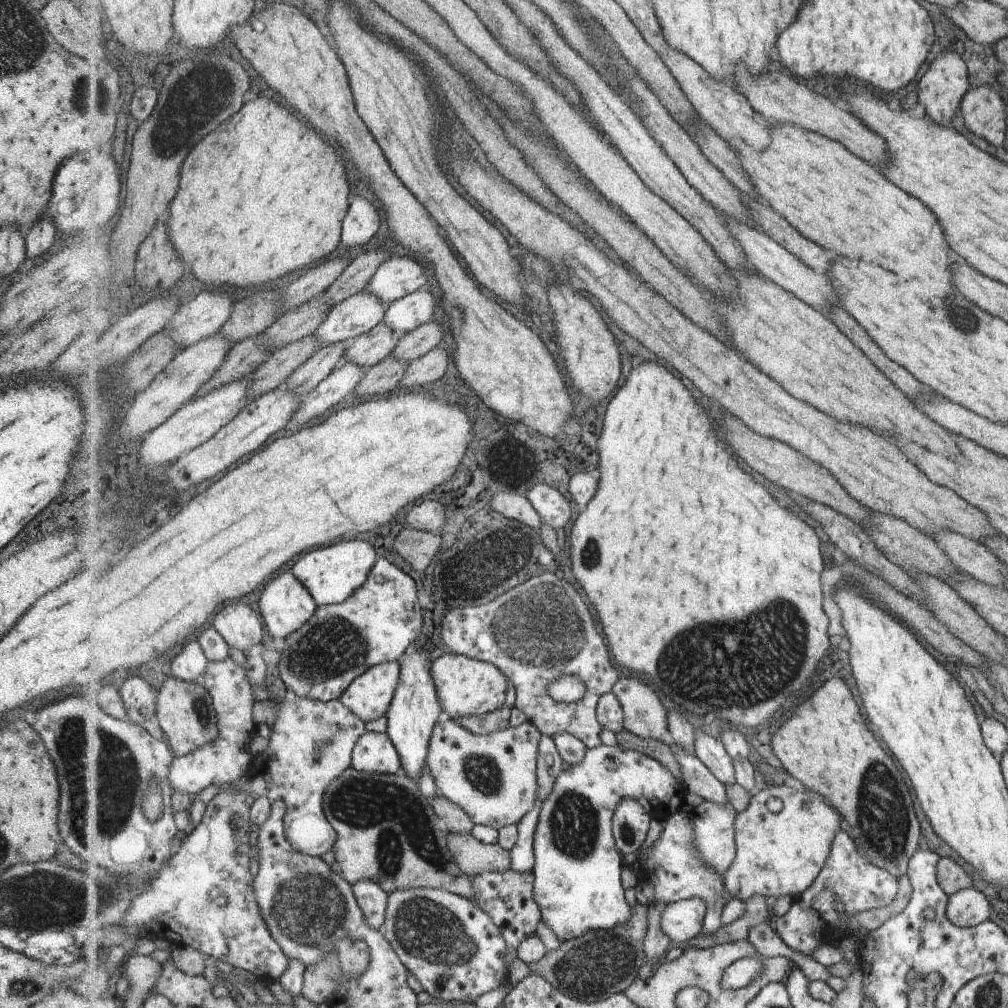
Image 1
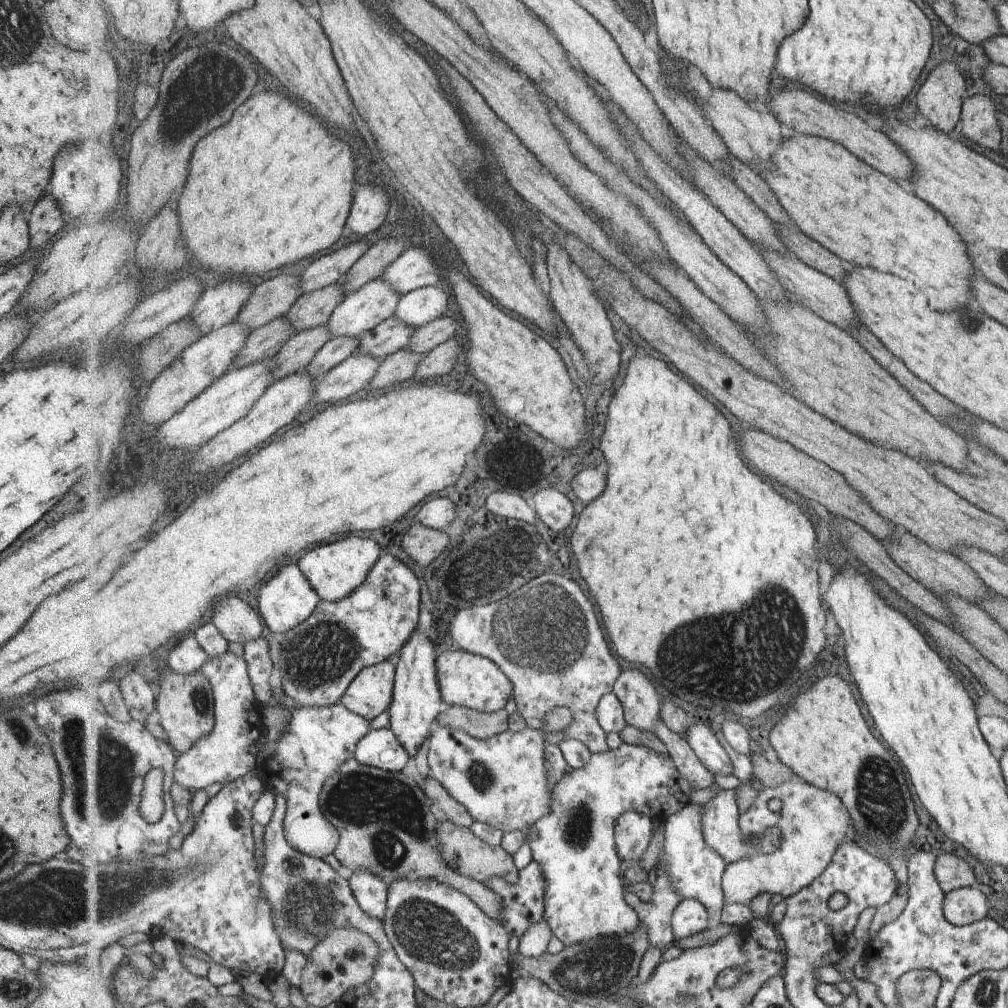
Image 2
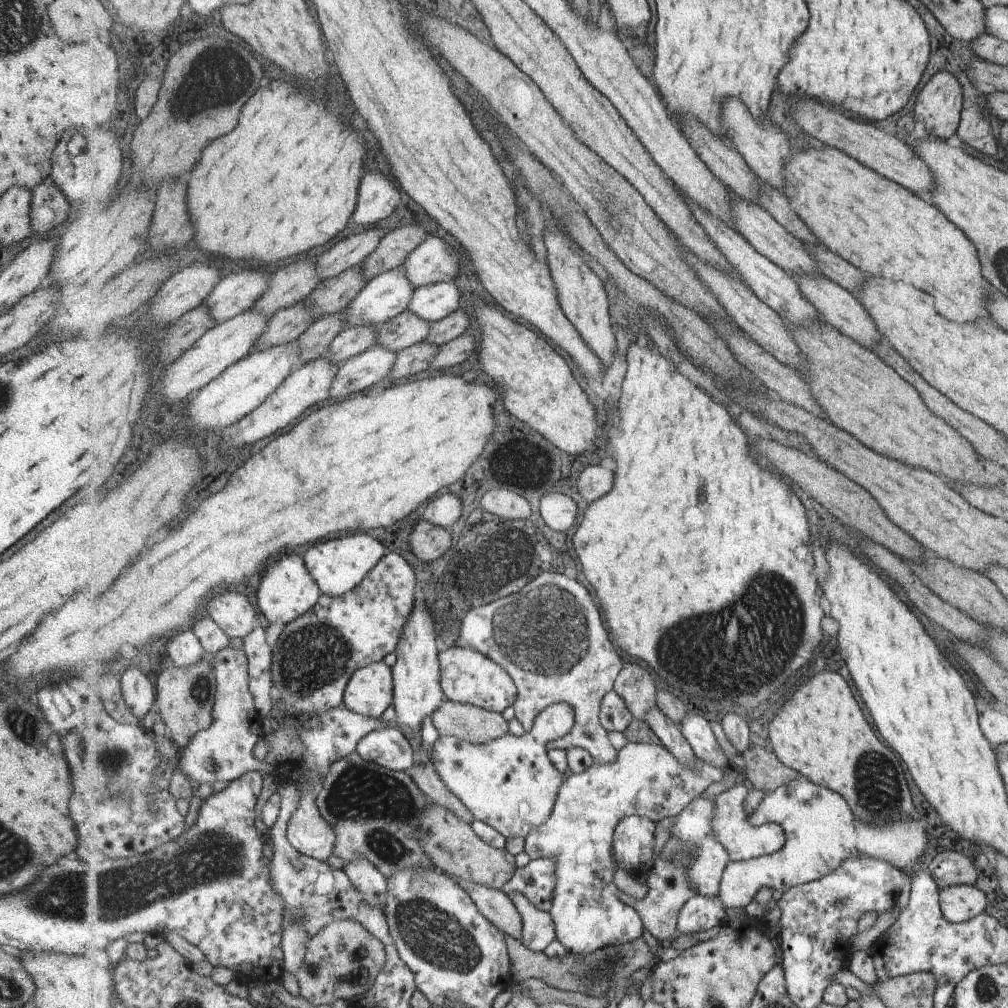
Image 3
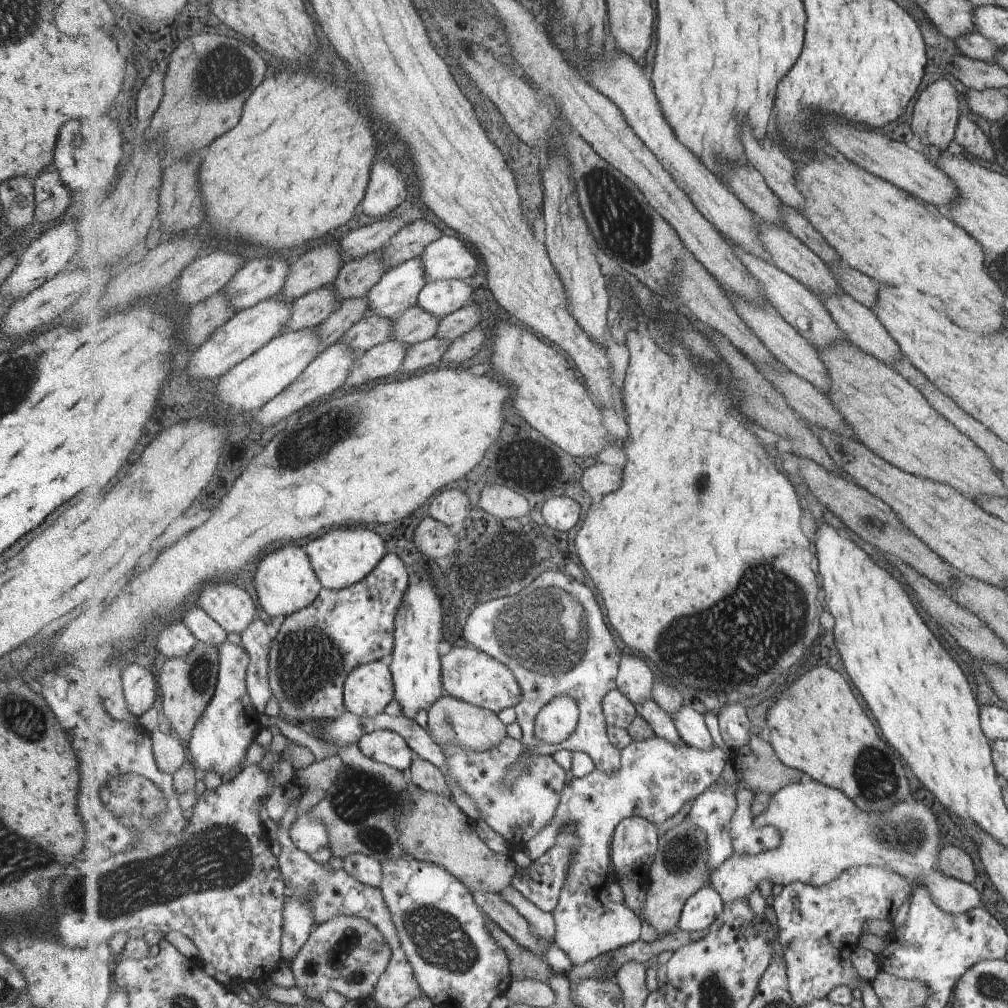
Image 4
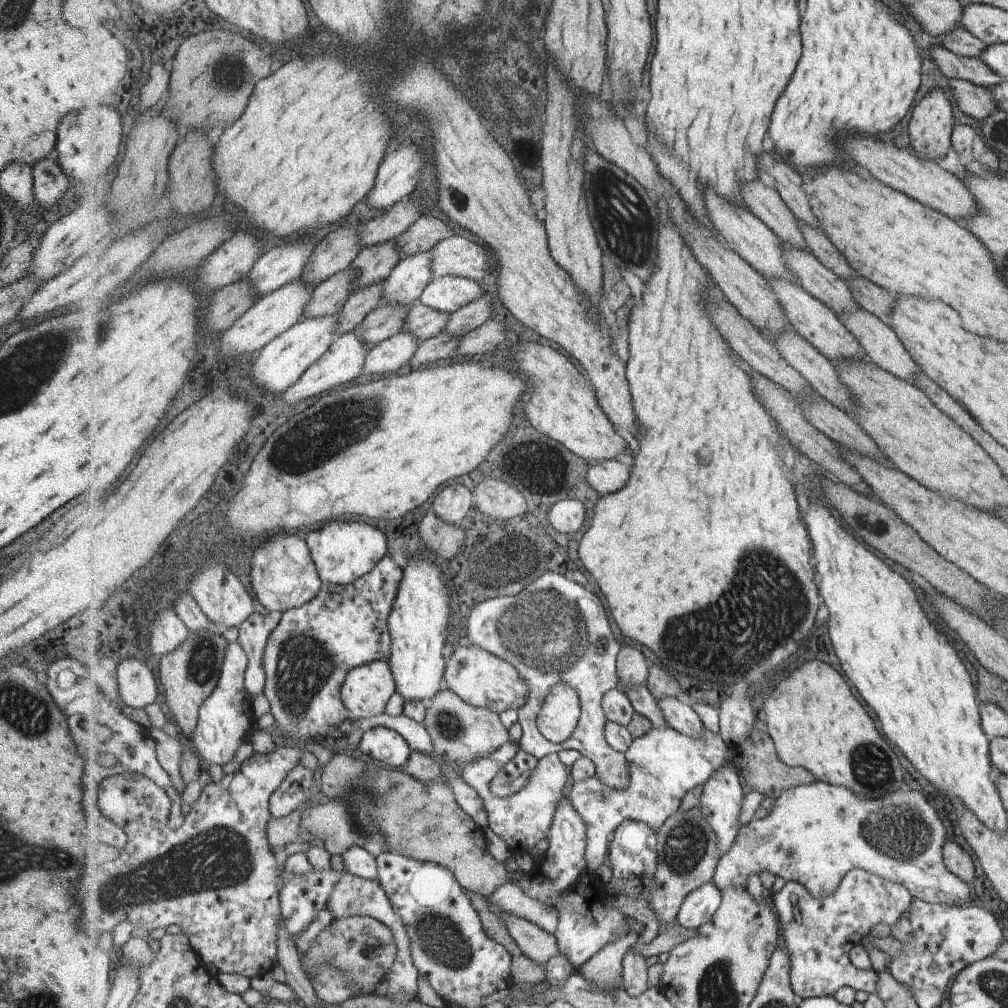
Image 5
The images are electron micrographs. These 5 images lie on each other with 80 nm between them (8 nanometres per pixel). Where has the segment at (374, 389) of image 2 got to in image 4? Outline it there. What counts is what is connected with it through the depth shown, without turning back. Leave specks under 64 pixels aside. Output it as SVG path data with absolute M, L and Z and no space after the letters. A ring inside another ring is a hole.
M431 337L429 340L414 344L407 350L406 360L400 368L405 374L415 374L427 366L437 364L443 359L452 341L448 338Z

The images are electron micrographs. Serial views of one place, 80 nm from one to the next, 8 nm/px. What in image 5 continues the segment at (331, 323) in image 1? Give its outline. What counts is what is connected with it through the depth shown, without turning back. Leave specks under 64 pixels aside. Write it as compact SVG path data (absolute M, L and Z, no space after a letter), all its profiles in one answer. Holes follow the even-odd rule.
M431 251L404 257L385 281L383 302L403 306L419 301L434 278L434 256Z

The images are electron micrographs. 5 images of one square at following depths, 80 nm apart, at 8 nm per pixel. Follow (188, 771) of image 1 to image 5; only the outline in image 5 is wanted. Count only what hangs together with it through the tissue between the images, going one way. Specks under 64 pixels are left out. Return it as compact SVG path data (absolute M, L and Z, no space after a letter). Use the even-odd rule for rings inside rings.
M230 643L222 673L218 682L218 688L206 698L205 704L198 712L198 725L191 739L205 764L215 764L220 768L227 762L235 761L235 756L241 748L241 744L249 741L253 732L255 717L252 709L251 695L245 690L245 672L247 672L249 658L240 644Z

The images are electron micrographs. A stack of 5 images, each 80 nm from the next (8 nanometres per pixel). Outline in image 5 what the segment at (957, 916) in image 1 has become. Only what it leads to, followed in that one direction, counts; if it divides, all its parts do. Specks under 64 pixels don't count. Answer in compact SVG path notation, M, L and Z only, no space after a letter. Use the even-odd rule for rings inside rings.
M815 781L786 790L776 799L775 808L769 816L754 819L743 825L734 844L719 861L713 883L724 891L734 886L748 886L751 876L755 873L771 871L786 882L802 882L807 890L819 899L832 895L850 870L863 869L907 886L915 900L961 905L967 901L969 888L941 862L943 840L945 830L941 826L941 820L919 790L901 788L897 792L889 792L887 798L883 796L879 800L867 800L845 786Z

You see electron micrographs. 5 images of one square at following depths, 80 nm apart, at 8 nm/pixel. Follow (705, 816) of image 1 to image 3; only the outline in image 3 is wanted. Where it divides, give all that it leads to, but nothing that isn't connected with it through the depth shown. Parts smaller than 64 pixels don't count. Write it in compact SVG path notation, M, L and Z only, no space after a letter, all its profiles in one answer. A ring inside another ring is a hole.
M739 784L718 795L716 800L714 830L718 839L730 852L730 858L733 861L744 861L745 859L775 854L786 843L785 829L779 823L765 823L760 827L753 826L750 823L749 814L744 805L749 794L751 794L751 791Z

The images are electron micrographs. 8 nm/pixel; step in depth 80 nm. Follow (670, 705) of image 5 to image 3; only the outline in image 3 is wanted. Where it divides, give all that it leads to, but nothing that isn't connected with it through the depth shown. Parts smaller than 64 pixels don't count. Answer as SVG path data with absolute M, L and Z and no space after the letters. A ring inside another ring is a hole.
M690 712L684 716L682 723L679 725L697 757L715 763L722 769L726 766L732 767L730 760L717 742L716 734L707 718L703 718L701 714Z

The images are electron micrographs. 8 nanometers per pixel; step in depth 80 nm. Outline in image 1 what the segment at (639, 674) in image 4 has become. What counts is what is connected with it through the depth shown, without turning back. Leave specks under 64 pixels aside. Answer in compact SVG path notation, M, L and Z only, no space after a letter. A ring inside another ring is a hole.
M640 675L622 676L615 694L624 708L624 728L640 737L670 742L669 714L651 684Z

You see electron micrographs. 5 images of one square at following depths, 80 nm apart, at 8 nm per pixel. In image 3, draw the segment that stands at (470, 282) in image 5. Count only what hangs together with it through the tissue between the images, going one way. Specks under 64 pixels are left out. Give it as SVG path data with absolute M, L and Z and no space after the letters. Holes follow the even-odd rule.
M454 281L433 283L417 288L408 309L434 324L459 309L461 296Z

